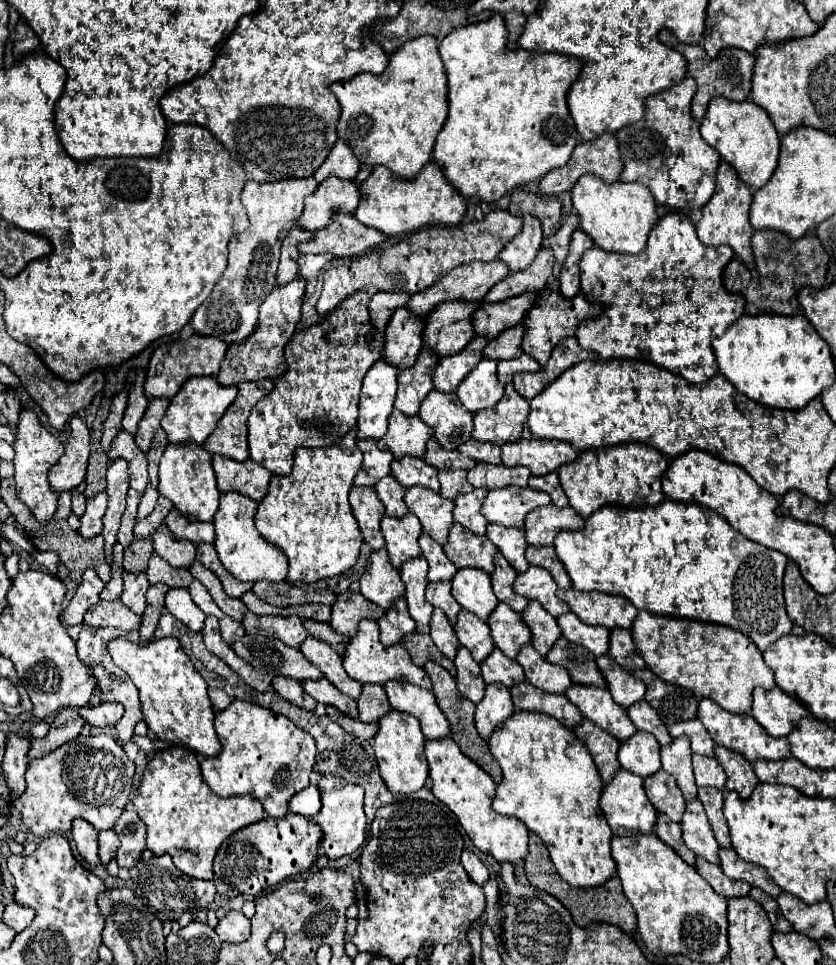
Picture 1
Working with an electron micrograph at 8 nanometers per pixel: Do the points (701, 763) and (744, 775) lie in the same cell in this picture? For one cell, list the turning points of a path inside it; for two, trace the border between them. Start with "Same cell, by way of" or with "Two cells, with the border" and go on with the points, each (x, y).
Two cells, with the border (715, 757), (716, 760), (722, 765), (722, 768), (724, 769), (724, 772), (727, 776), (725, 790)

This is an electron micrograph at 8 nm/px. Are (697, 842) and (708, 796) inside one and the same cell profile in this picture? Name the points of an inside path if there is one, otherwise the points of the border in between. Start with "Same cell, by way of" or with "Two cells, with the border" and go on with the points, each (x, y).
Two cells, with the border (697, 797), (704, 805), (704, 810), (712, 825), (714, 836), (721, 847)

